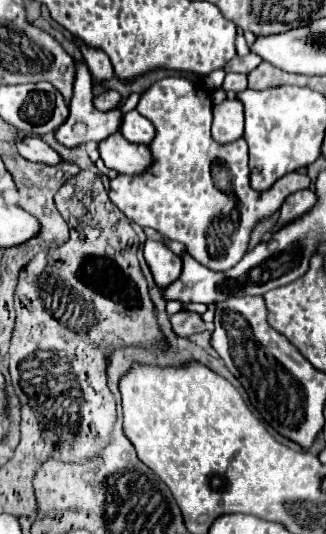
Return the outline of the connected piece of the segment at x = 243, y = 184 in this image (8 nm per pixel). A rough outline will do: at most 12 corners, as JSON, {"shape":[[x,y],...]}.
{"shape":[[162,78],[136,110],[144,176],[110,182],[138,226],[210,270],[310,178],[248,184],[246,140],[210,134],[210,90]]}

